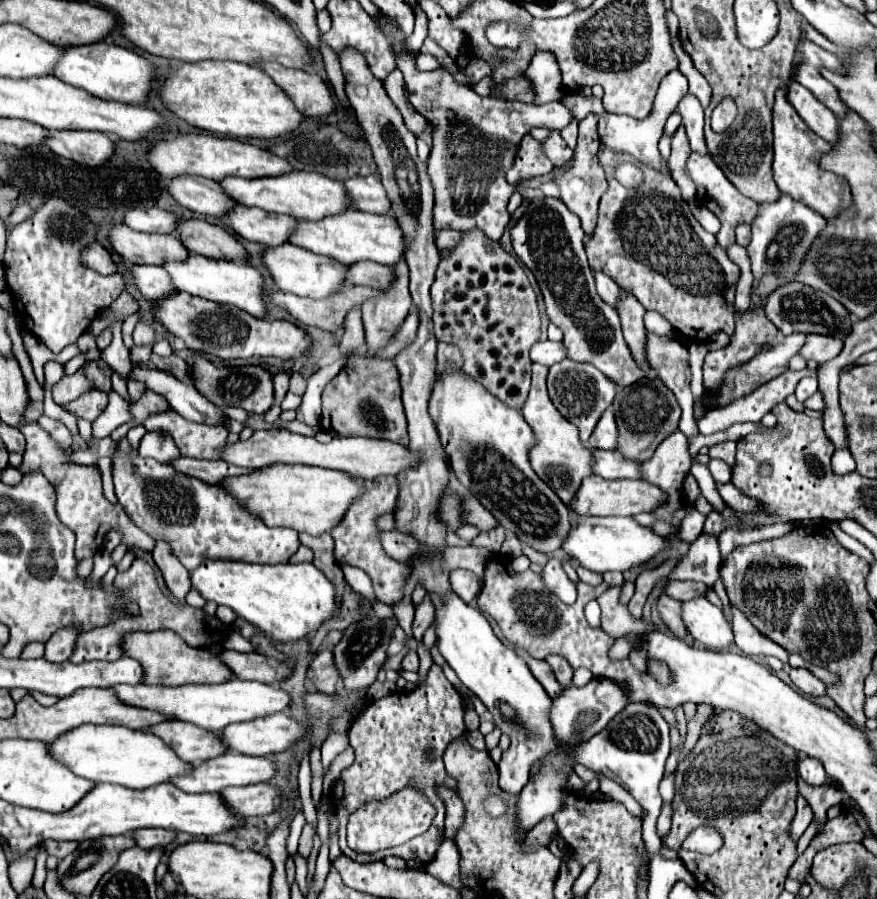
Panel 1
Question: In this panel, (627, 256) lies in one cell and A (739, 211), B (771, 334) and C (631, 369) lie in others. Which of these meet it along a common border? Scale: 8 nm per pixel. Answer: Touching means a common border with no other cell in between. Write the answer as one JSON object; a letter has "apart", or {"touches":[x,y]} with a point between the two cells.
{"A":{"touches":[719,244]},"B":{"touches":[734,327]},"C":{"touches":[586,256]}}

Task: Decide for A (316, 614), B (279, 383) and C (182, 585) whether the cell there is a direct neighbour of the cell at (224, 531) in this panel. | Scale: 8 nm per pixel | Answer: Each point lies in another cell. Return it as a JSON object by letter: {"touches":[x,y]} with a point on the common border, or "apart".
{"A":{"touches":[240,560]},"B":"apart","C":{"touches":[174,555]}}

